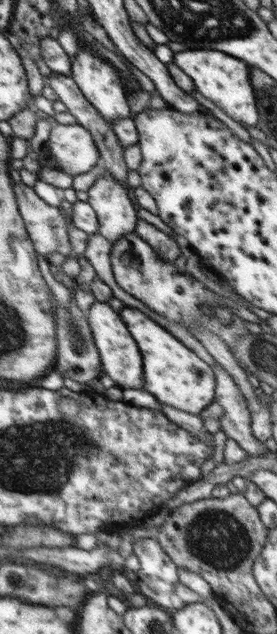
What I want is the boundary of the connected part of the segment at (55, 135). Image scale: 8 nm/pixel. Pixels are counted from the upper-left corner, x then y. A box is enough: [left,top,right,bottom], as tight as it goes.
[45,123,101,177]

